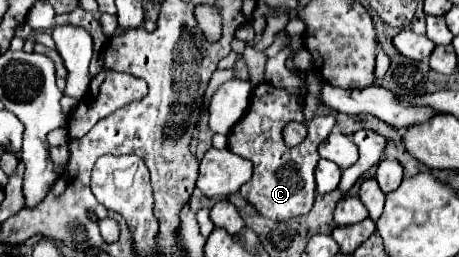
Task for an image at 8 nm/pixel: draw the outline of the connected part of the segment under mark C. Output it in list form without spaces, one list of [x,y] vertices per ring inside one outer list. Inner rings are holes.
[[[262,82],[254,90],[252,106],[244,118],[228,132],[228,148],[254,164],[254,176],[240,188],[242,196],[270,220],[290,220],[308,214],[316,198],[314,168],[320,160],[318,144],[330,134],[334,124],[336,120],[332,116],[316,116],[306,120],[302,114],[302,104],[294,96]],[[288,122],[304,122],[308,128],[306,138],[292,148],[288,148],[282,140],[282,128]]]

